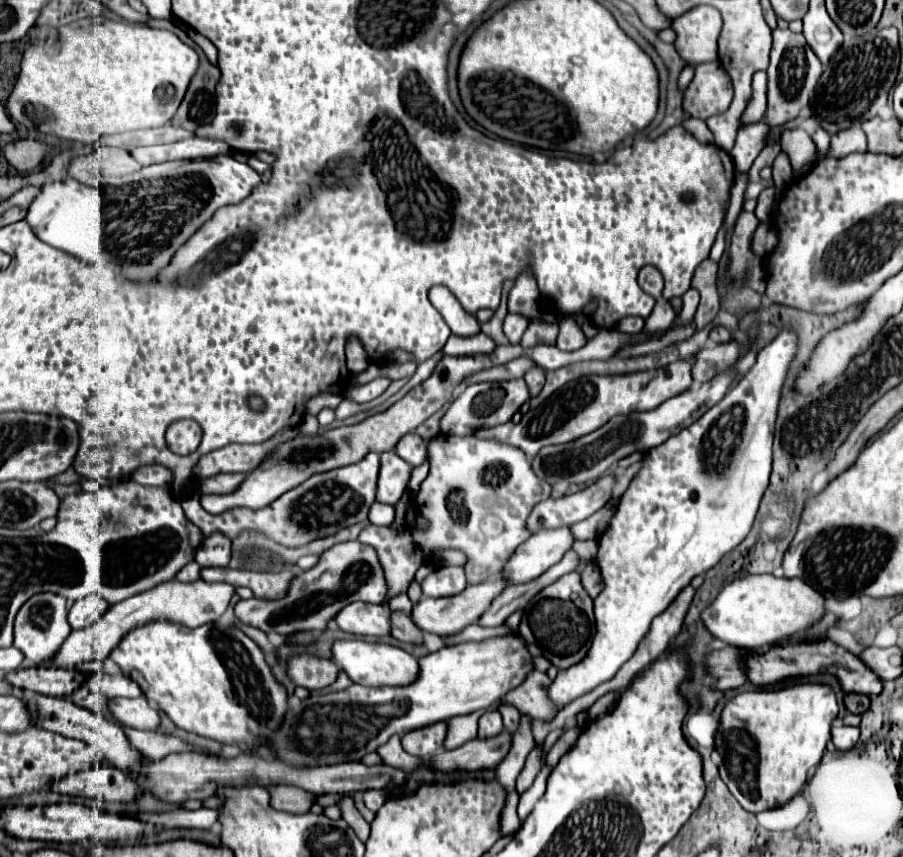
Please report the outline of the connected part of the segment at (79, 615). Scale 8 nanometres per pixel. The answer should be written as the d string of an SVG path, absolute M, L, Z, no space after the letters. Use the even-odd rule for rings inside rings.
M87 596L83 600L77 600L71 610L69 610L69 624L71 628L87 628L93 622L97 622L105 612L107 612L109 604L107 600L103 600L101 596Z

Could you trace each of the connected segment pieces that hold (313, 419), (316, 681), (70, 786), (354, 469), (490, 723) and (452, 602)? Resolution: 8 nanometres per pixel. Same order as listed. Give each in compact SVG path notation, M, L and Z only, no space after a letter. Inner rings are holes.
M305 414L303 422L299 424L299 430L301 430L303 434L309 434L309 436L317 434L317 432L319 432L319 422L317 422L317 416L311 416L311 414Z
M299 654L289 660L287 672L297 686L305 686L309 690L321 690L337 680L339 666L333 660L317 658L313 654Z
M95 766L87 772L65 776L59 780L59 784L55 784L55 788L49 790L67 796L99 798L107 802L129 802L141 794L141 788L125 772L107 766Z
M371 452L357 464L311 476L297 488L285 492L275 502L271 502L269 506L259 508L259 510L231 508L229 512L213 516L201 508L199 494L195 494L195 492L185 496L181 506L185 510L185 516L195 526L199 526L205 536L209 536L215 530L221 530L229 538L235 538L241 530L251 528L251 530L259 530L259 532L267 534L271 540L275 540L283 546L301 546L311 540L335 534L345 526L367 520L369 508L375 502L377 474L379 474L379 454Z
M485 712L479 718L479 738L489 738L489 736L497 736L503 730L503 720L499 716L499 712Z
M499 576L495 580L485 580L485 582L479 582L479 584L471 584L457 596L423 598L419 604L413 606L411 618L423 632L431 632L431 634L437 634L437 636L453 636L453 634L461 632L463 628L467 628L469 624L475 624L479 620L479 616L491 606L491 600L495 596L499 596L499 592L505 590L505 586L507 584L503 584L503 576Z

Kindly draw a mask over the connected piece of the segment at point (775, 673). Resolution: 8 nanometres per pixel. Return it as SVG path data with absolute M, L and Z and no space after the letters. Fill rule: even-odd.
M825 638L821 642L783 644L783 646L771 648L765 654L751 652L747 656L747 676L749 676L749 682L753 682L755 686L769 686L769 684L777 684L777 682L787 680L787 678L813 676L813 674L831 674L831 676L835 676L839 680L843 692L857 692L857 694L873 696L873 694L879 694L881 688L883 688L883 684L875 676L875 672L871 672L857 656L853 656L845 648L837 646L829 638Z

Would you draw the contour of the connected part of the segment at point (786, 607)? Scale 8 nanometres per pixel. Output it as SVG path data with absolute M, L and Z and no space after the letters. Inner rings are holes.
M759 574L759 576L747 576L741 580L731 582L721 590L715 604L709 606L703 612L703 622L709 628L709 632L723 640L725 644L737 646L737 648L749 648L749 650L761 650L771 648L771 644L783 644L783 640L791 640L797 632L807 630L811 624L815 624L825 614L825 598L815 592L809 584L805 584L799 578L775 578L771 574Z

